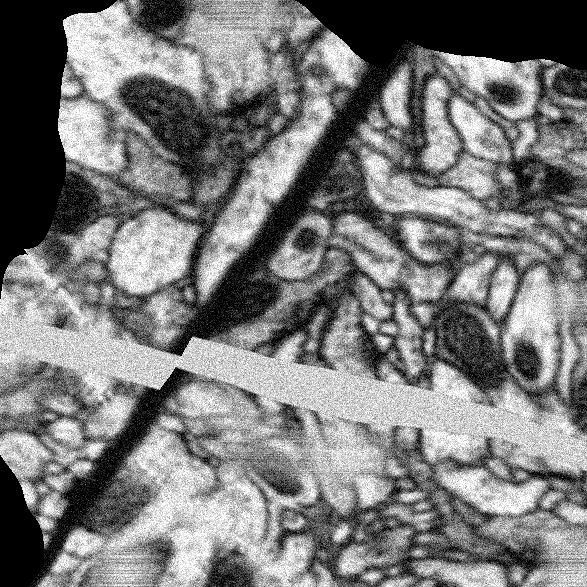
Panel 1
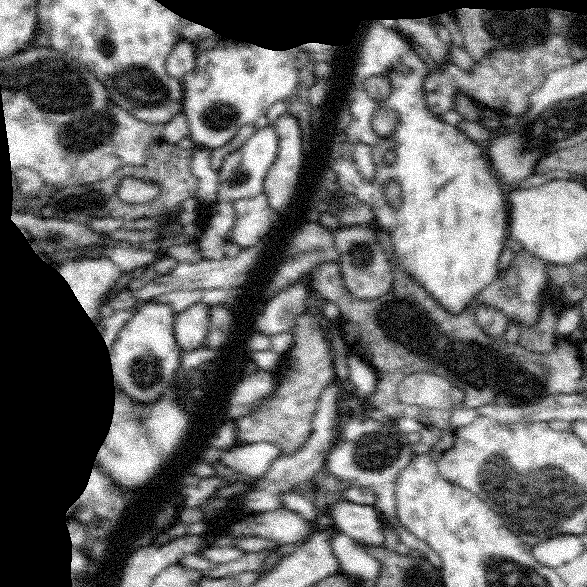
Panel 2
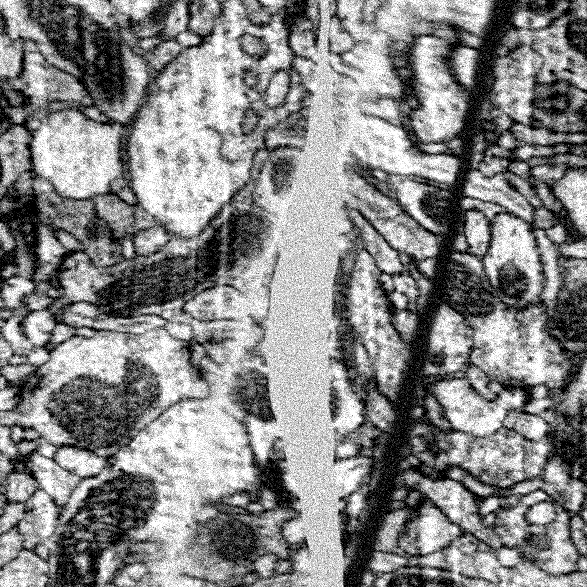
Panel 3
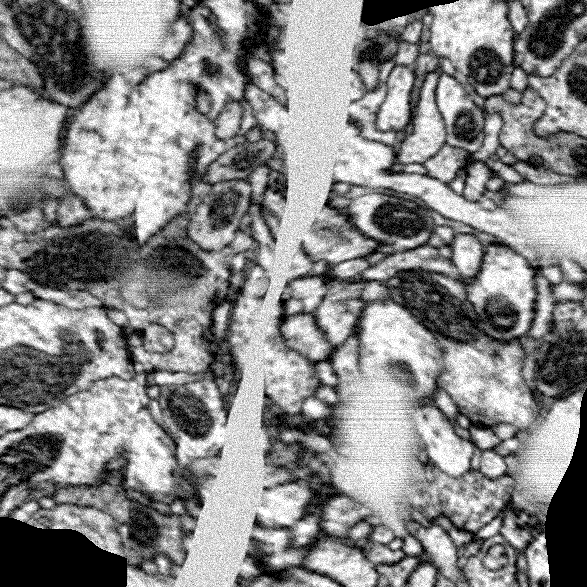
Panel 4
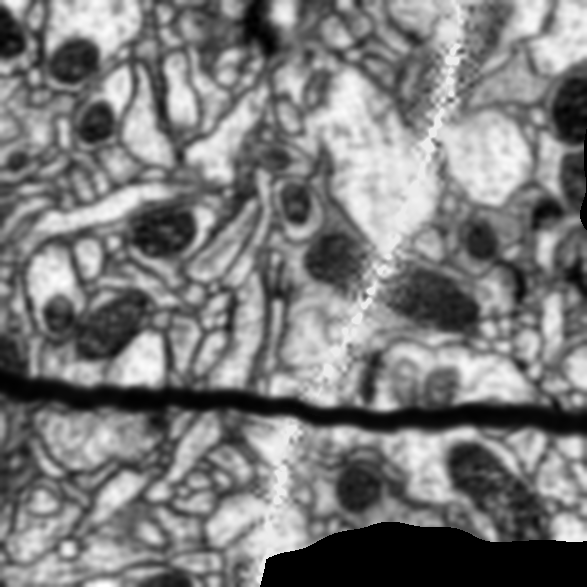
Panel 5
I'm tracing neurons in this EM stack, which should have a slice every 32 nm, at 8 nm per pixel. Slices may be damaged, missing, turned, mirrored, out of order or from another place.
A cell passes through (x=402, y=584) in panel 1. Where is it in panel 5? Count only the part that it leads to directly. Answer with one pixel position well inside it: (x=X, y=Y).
(x=199, y=479)

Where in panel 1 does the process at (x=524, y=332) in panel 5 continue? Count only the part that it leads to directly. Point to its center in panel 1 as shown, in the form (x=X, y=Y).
(x=66, y=432)

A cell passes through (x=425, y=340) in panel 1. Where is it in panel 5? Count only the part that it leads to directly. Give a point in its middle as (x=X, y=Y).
(x=161, y=320)

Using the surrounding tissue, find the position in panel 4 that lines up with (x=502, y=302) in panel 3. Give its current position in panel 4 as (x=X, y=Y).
(x=483, y=334)

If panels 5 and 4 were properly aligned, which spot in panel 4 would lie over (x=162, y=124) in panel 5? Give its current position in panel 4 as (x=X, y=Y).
(x=411, y=128)

